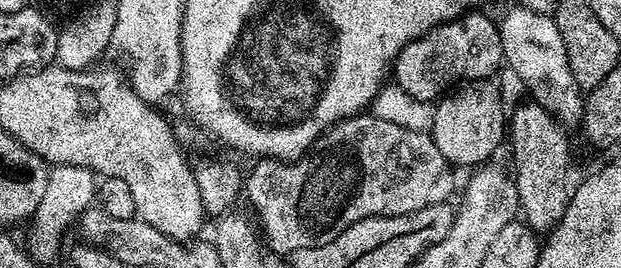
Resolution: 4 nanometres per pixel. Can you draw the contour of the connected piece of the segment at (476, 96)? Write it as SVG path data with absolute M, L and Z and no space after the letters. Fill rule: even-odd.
M474 80L449 91L435 105L430 135L450 162L473 160L473 165L479 166L491 161L506 140L506 108L504 112L499 90L488 80Z

